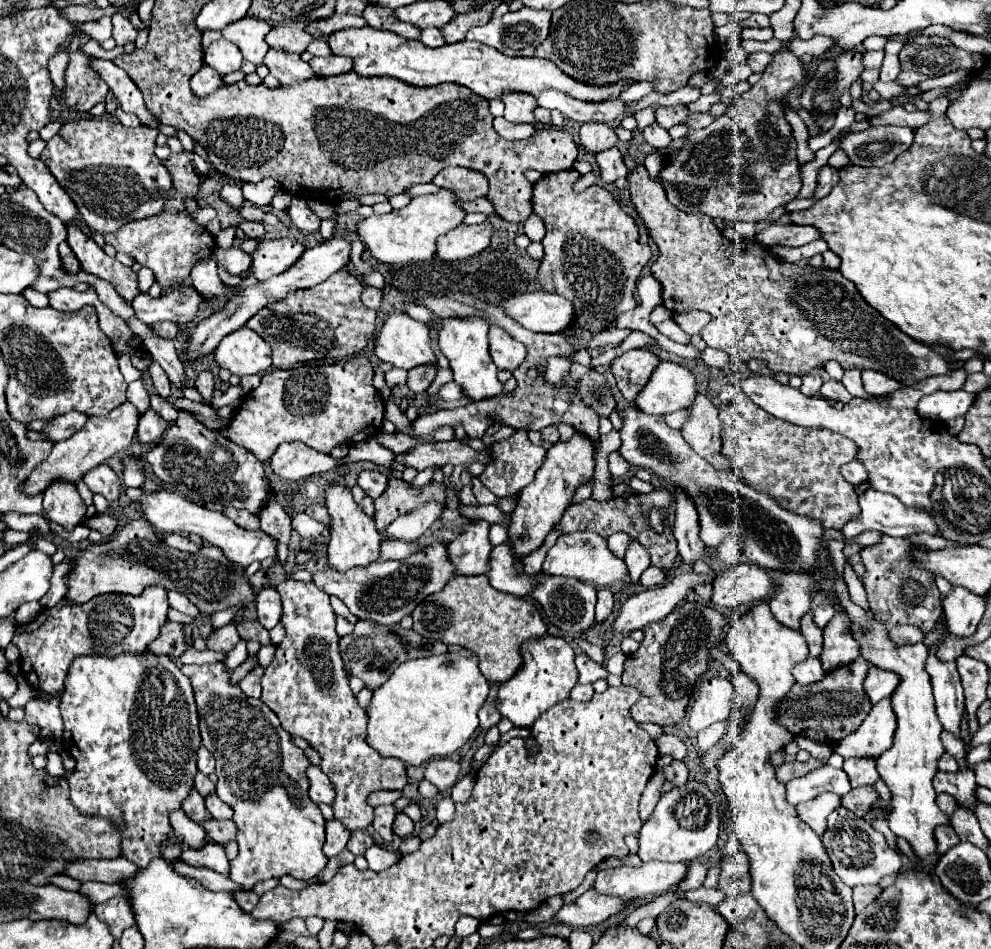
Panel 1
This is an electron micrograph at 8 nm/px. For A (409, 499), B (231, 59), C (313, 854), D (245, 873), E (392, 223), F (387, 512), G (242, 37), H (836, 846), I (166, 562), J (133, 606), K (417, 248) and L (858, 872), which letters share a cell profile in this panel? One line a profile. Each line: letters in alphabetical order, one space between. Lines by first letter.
A F
B
C D
E K
G
H L
I
J

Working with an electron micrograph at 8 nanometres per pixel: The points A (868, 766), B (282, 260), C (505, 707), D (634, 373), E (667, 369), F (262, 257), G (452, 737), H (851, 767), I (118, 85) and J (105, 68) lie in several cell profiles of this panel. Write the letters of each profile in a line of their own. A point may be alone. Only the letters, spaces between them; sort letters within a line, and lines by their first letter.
A H
B F
C
D
E
G
I J

